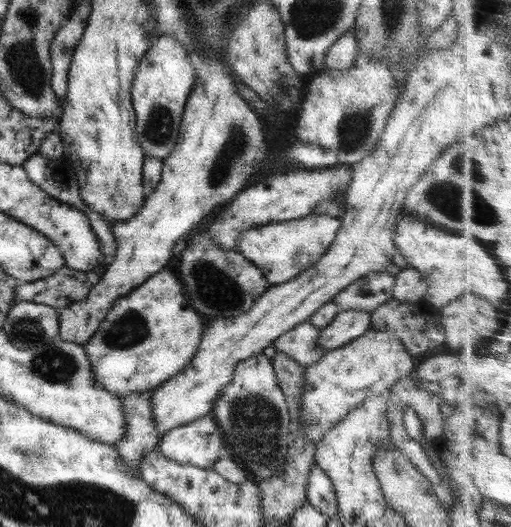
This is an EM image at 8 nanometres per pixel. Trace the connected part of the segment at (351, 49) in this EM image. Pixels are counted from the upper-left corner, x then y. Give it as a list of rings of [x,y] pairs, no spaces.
[[[350,28],[344,34],[339,35],[338,39],[332,43],[332,46],[326,50],[323,67],[326,70],[346,70],[352,67],[358,52],[356,34],[354,34],[354,29]]]

